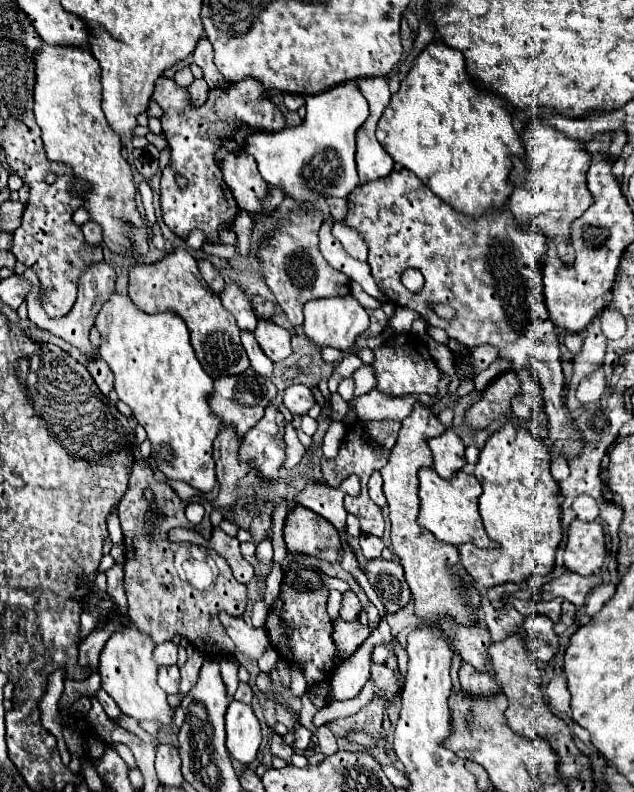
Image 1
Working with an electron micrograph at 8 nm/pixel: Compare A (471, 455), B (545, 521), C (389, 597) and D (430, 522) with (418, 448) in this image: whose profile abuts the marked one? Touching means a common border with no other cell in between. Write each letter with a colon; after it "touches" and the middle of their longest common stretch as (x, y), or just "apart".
A: apart
B: touches (466, 570)
C: touches (404, 577)
D: touches (419, 509)

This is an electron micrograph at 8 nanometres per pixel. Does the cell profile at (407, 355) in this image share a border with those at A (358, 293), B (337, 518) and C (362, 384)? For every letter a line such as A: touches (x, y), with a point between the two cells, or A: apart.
A: apart
B: apart
C: touches (374, 375)

